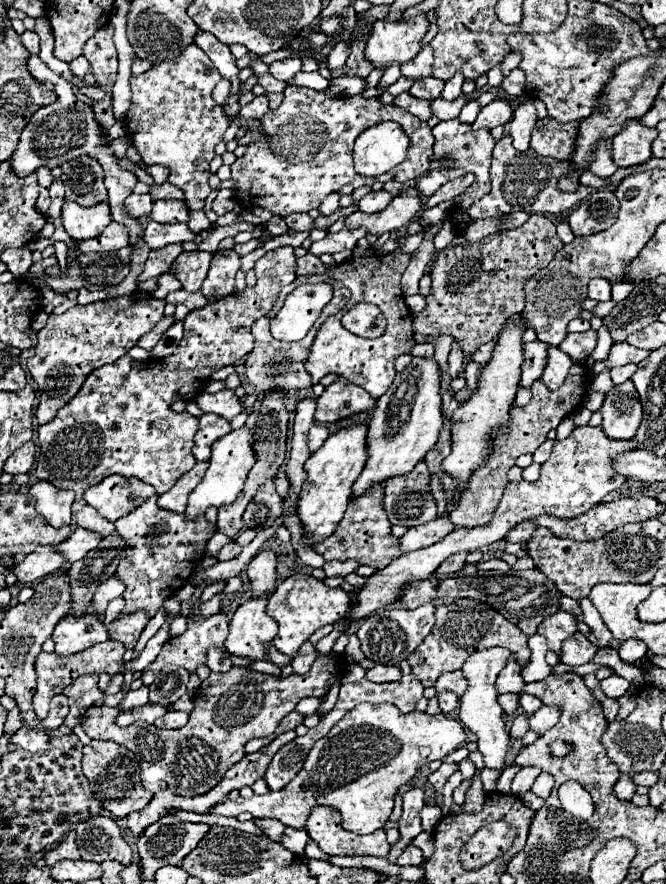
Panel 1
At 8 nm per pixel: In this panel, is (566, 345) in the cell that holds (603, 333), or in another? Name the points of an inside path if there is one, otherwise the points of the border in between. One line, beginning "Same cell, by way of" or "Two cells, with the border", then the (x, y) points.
Two cells, with the border (590, 357), (591, 352), (593, 352), (595, 346), (597, 345), (597, 331)

